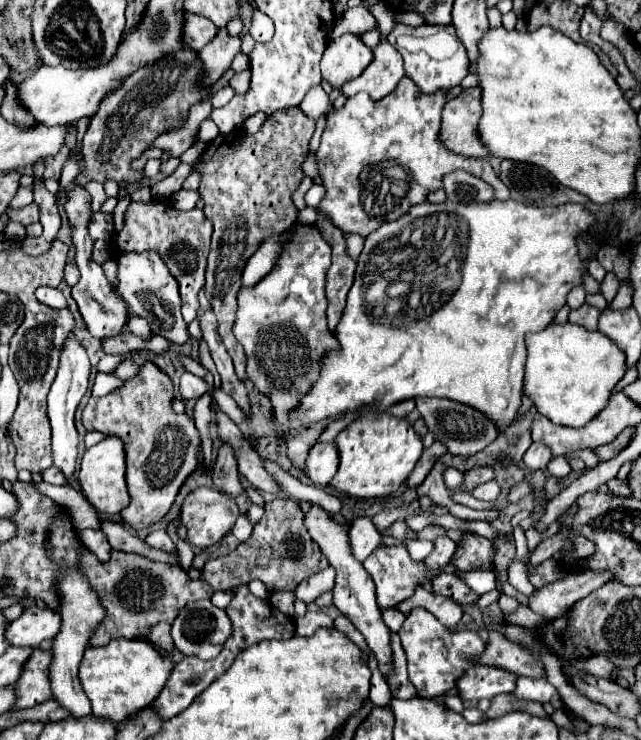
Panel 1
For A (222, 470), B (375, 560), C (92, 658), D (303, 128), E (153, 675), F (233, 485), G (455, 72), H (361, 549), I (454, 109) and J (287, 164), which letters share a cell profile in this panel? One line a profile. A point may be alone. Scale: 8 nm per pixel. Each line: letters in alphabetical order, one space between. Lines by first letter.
A F
B
C E
D J
G
H
I

